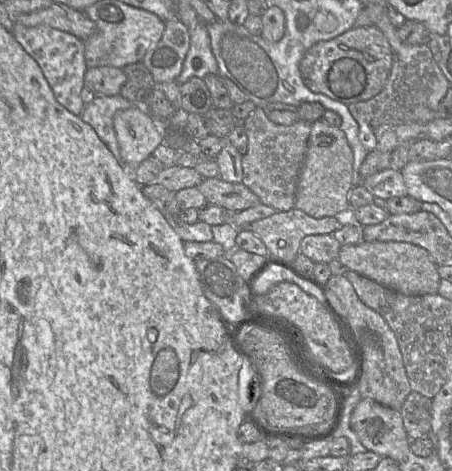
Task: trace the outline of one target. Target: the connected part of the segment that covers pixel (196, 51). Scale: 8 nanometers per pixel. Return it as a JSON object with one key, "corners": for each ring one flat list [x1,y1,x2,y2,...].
{"corners":[[203,21,190,34,190,47,182,71,176,82,184,84,192,77,204,79,208,74,218,74,219,68,211,49,210,37]]}

